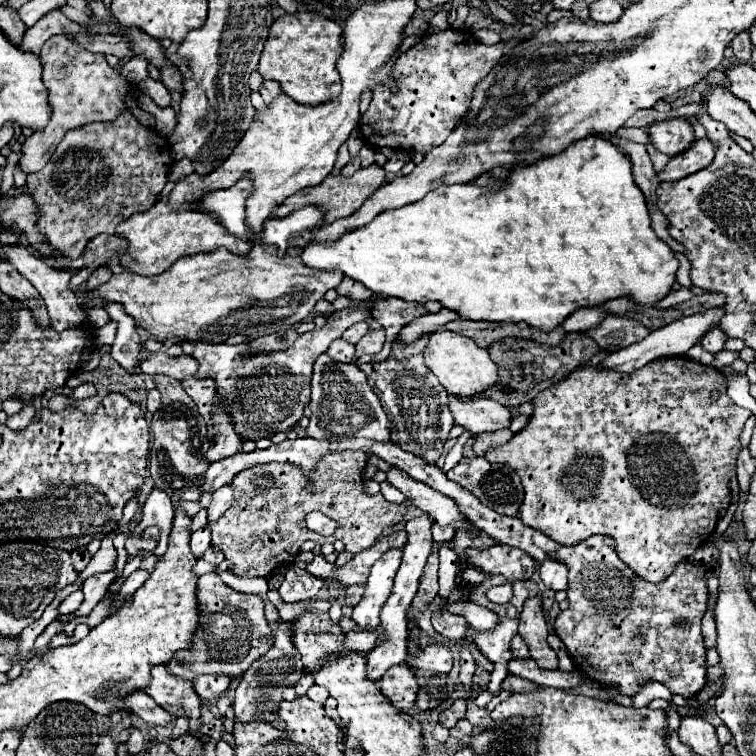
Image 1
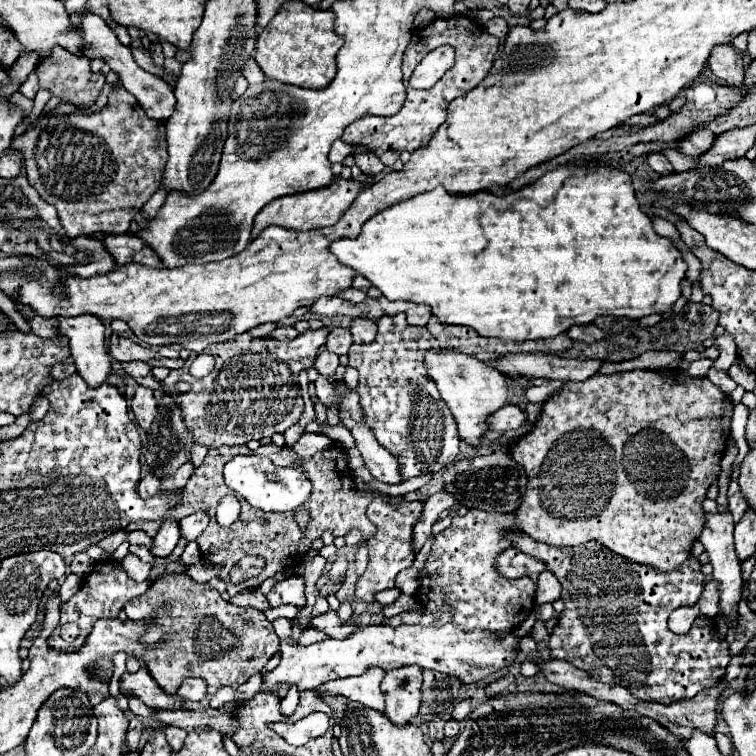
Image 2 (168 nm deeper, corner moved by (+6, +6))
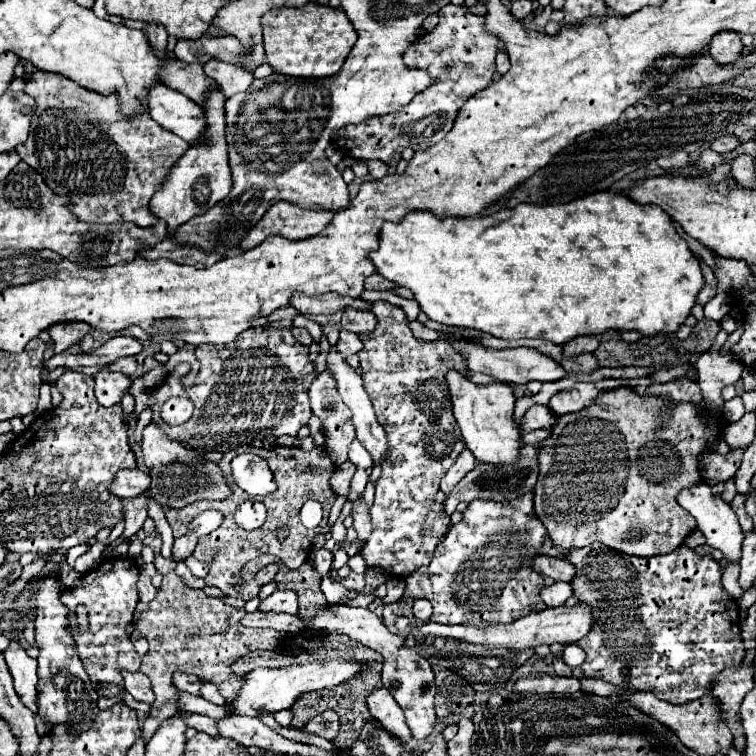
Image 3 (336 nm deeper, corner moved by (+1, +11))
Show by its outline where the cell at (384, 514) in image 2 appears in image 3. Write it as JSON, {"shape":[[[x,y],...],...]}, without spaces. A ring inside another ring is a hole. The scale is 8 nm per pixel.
{"shape":[[[375,302],[371,312],[377,316],[377,328],[369,334],[361,334],[363,350],[357,354],[361,360],[361,378],[365,392],[369,394],[377,420],[387,432],[389,440],[389,460],[383,462],[383,472],[375,484],[375,502],[371,506],[371,520],[373,520],[373,532],[367,538],[361,556],[367,564],[367,568],[377,568],[389,576],[407,576],[419,566],[427,566],[431,562],[435,546],[443,540],[443,536],[449,530],[449,518],[445,516],[443,504],[437,502],[435,508],[435,494],[439,490],[441,478],[447,474],[447,468],[455,462],[459,452],[465,448],[459,426],[453,418],[451,410],[451,396],[445,384],[445,372],[449,368],[455,368],[459,372],[467,370],[467,364],[455,348],[443,338],[425,342],[413,336],[409,328],[409,320],[403,312],[403,308],[393,306],[389,302]]]}

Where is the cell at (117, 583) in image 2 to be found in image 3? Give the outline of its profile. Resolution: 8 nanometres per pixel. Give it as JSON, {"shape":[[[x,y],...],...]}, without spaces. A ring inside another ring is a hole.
{"shape":[[[107,558],[101,562],[99,568],[87,572],[77,588],[65,590],[61,594],[61,602],[69,610],[69,622],[73,624],[73,638],[75,646],[79,652],[79,658],[83,660],[83,666],[95,684],[117,684],[121,686],[123,670],[139,670],[139,654],[135,652],[125,626],[133,618],[133,610],[137,604],[137,566],[133,558]],[[77,604],[87,606],[89,610],[89,632],[87,634],[77,634],[75,618],[73,612]]]}

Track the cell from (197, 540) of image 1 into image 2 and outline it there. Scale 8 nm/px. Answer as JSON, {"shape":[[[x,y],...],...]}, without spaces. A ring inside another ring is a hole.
{"shape":[[[194,541],[194,543],[190,543],[190,545],[186,545],[186,549],[184,549],[184,553],[182,553],[182,557],[180,557],[180,561],[184,563],[184,565],[192,565],[192,563],[198,563],[200,561],[200,553],[198,553],[198,543]]]}

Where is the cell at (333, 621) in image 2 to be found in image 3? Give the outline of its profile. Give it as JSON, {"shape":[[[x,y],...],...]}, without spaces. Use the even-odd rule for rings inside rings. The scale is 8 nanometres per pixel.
{"shape":[[[329,604],[325,608],[319,608],[313,618],[301,618],[299,614],[291,616],[287,612],[277,614],[277,612],[259,612],[257,610],[257,612],[245,614],[241,624],[251,626],[251,628],[275,628],[277,632],[285,632],[291,636],[297,636],[303,630],[313,630],[319,634],[345,634],[351,640],[379,652],[384,657],[381,670],[383,686],[393,694],[395,702],[403,708],[407,726],[411,728],[411,734],[415,738],[425,738],[427,734],[433,732],[433,726],[437,722],[435,702],[433,702],[433,698],[435,698],[433,670],[423,656],[419,656],[411,648],[405,648],[405,638],[389,632],[375,612],[371,612],[367,608],[353,608],[347,604]]]}

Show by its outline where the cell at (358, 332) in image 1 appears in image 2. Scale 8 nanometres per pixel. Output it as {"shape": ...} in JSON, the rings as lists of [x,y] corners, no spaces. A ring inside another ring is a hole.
{"shape":[[[332,327],[330,329],[328,341],[326,341],[328,351],[338,353],[338,355],[346,355],[348,349],[350,349],[350,345],[352,345],[352,333],[350,333],[350,329],[342,329],[342,327]]]}

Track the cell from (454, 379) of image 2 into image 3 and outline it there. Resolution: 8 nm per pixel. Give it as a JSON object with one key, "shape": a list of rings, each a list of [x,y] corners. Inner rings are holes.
{"shape":[[[449,370],[447,386],[453,404],[453,416],[461,428],[463,442],[473,452],[479,462],[493,462],[493,464],[511,464],[519,458],[521,432],[519,426],[513,422],[513,404],[515,394],[513,386],[507,382],[491,382],[491,384],[473,384],[467,374],[457,370]]]}

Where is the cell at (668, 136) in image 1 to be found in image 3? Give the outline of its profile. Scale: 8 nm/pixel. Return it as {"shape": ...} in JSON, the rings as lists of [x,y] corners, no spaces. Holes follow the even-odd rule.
{"shape":[[[721,136],[721,138],[717,138],[715,142],[711,142],[709,148],[715,150],[715,152],[721,152],[721,154],[727,154],[727,152],[735,150],[739,144],[741,144],[741,142],[739,142],[739,138],[735,138],[735,136]]]}

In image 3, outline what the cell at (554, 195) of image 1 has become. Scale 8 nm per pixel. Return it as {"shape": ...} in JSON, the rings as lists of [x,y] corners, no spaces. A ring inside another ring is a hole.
{"shape":[[[595,192],[573,202],[565,204],[517,204],[515,208],[501,208],[491,216],[445,216],[439,218],[433,212],[409,212],[403,216],[403,222],[385,222],[379,234],[379,248],[369,252],[367,258],[375,264],[375,270],[391,280],[395,286],[405,286],[415,294],[421,310],[435,322],[447,326],[463,326],[487,332],[495,338],[517,340],[517,338],[545,338],[555,344],[565,344],[567,340],[581,334],[601,334],[609,328],[615,330],[639,330],[643,336],[651,336],[657,332],[675,332],[679,324],[685,322],[687,314],[695,304],[695,296],[703,286],[703,274],[699,268],[699,260],[689,250],[687,242],[675,232],[671,218],[656,205],[635,204],[623,192]]]}

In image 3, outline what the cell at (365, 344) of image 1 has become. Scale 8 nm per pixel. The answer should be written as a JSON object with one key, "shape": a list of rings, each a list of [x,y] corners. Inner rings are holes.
{"shape":[[[347,308],[343,312],[341,326],[345,330],[349,330],[349,332],[355,332],[355,334],[367,334],[367,332],[373,332],[373,328],[377,326],[377,318],[375,318],[373,312],[363,312],[363,310]]]}

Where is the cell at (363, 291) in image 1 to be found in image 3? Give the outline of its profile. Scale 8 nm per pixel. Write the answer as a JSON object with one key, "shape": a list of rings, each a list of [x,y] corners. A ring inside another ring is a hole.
{"shape":[[[371,274],[367,280],[365,280],[365,288],[367,290],[391,290],[393,288],[393,284],[387,280],[387,278],[383,278],[381,274]]]}

